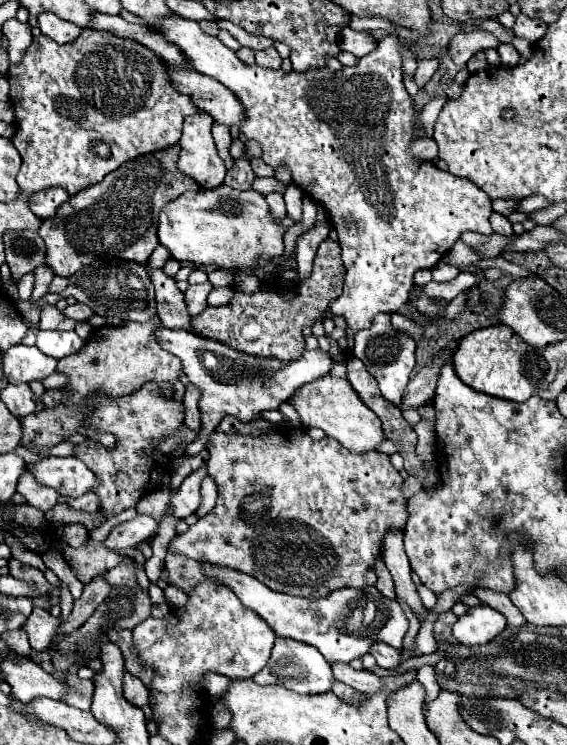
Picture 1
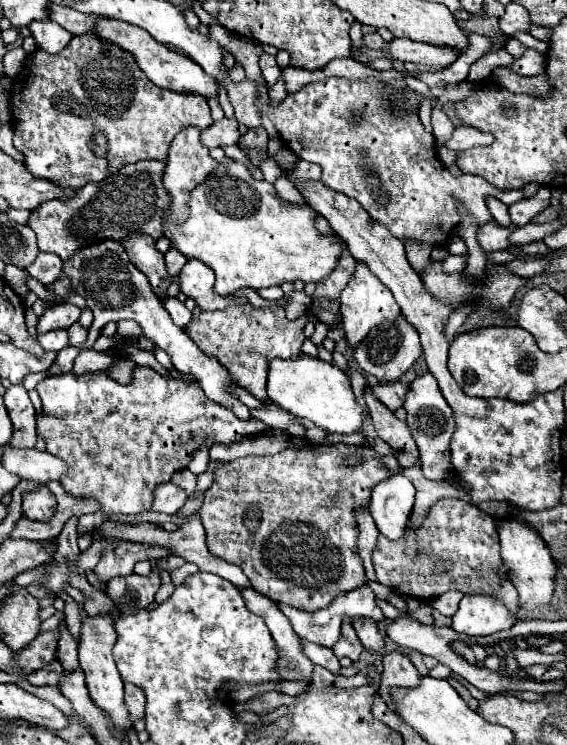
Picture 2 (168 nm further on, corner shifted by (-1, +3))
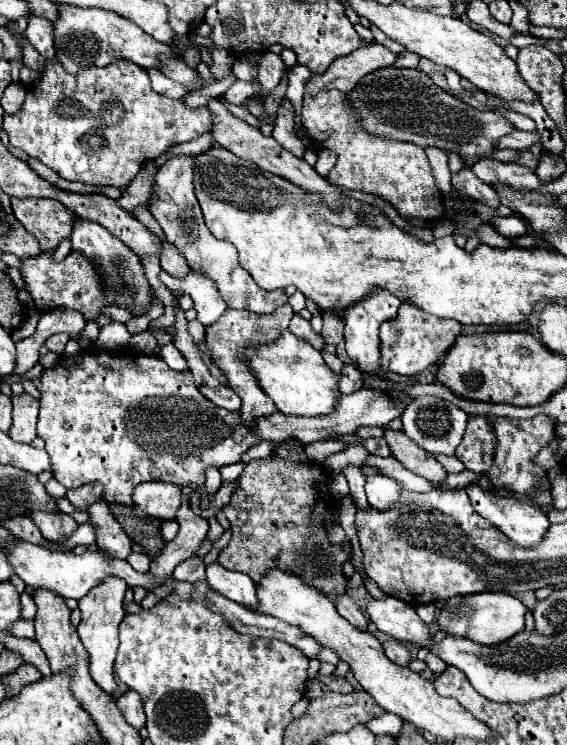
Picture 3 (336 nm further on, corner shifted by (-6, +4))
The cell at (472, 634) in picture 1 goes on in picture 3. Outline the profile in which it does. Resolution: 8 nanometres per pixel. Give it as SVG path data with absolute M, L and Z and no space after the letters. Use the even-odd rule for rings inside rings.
M490 591L490 593L474 593L474 595L460 595L450 597L446 601L446 607L436 617L438 629L446 635L458 635L466 637L480 645L498 645L502 641L508 641L516 633L524 629L524 615L526 605L512 597L506 591Z

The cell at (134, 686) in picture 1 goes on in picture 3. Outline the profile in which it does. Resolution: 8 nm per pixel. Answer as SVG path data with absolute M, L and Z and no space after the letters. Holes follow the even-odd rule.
M128 691L122 697L116 699L118 709L122 711L124 719L128 725L132 725L134 729L142 729L144 727L144 707L142 707L142 697L138 697L138 693Z

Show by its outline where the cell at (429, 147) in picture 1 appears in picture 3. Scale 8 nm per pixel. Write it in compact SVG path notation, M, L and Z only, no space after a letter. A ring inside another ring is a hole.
M516 129L512 135L506 135L498 143L498 149L530 149L536 143L540 143L540 133L528 133Z

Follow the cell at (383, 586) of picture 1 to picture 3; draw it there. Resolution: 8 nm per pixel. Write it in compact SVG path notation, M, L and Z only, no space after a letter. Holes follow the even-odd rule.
M348 465L342 469L342 475L346 477L348 485L350 485L350 495L356 497L356 505L362 505L366 509L368 501L366 501L366 493L364 493L364 483L366 483L366 477L362 473L360 467L354 467L354 465Z

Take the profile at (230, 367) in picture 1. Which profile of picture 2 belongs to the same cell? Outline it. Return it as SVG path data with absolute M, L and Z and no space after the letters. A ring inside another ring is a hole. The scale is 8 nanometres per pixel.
M99 242L97 246L89 246L81 250L81 254L73 258L73 262L63 264L63 272L71 278L73 290L85 298L87 306L93 310L93 316L95 316L89 328L89 336L85 344L81 346L91 348L95 338L101 334L101 328L107 322L119 322L125 318L135 320L143 328L143 336L147 336L157 348L165 350L171 356L171 362L179 372L193 374L193 378L199 382L199 386L203 388L209 400L229 408L241 420L251 418L251 410L231 392L231 388L239 388L233 376L227 372L227 368L217 358L203 354L199 346L189 338L189 334L185 334L183 328L173 324L169 312L161 306L161 300L155 298L149 280L137 266L129 262L129 256L125 254L125 248L119 242Z

